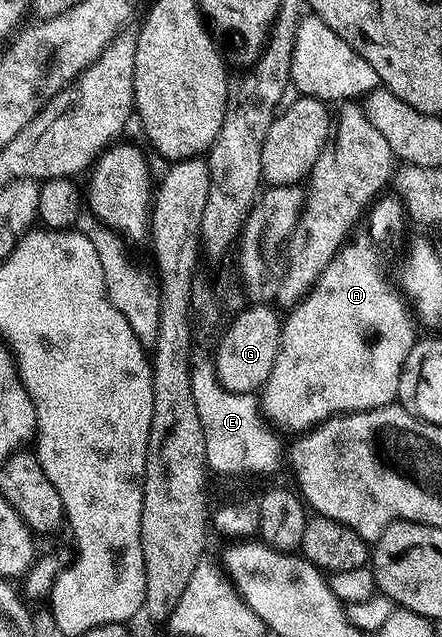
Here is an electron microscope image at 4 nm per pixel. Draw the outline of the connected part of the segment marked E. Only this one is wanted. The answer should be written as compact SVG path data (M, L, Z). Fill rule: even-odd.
M193 349L189 359L190 384L206 442L207 467L220 474L268 474L282 462L282 444L273 427L265 420L255 393L228 391L220 382L215 359Z

